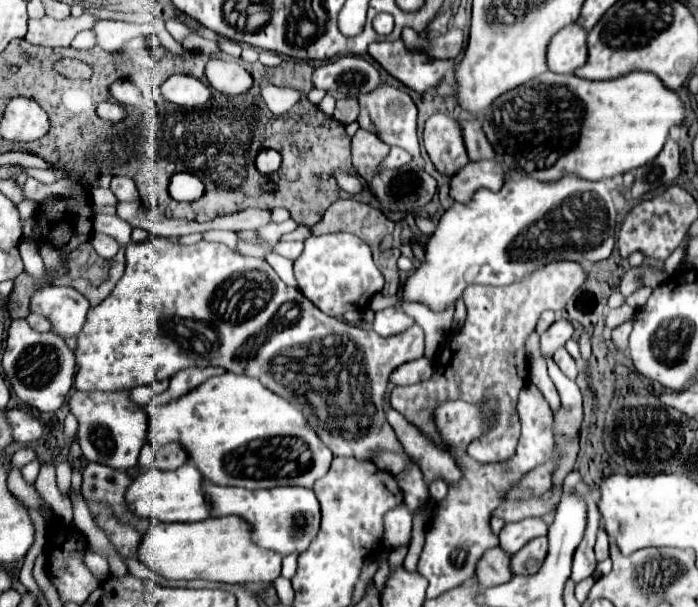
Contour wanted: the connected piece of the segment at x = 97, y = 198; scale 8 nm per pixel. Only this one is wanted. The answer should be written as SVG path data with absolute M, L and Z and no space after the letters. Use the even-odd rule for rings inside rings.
M94 187L90 189L90 197L96 205L116 205L116 197L110 189L102 189L102 187Z

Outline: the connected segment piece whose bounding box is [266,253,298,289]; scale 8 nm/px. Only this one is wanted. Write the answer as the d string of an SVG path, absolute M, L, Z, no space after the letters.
M276 253L268 255L266 260L286 285L298 289L297 281L293 273L292 261Z

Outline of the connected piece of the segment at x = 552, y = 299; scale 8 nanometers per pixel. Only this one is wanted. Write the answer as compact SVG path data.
M554 261L538 269L530 277L508 287L466 287L466 321L462 329L448 336L446 343L436 355L434 375L426 381L394 387L390 393L390 405L404 413L404 417L416 425L424 437L428 437L436 447L444 447L442 437L438 437L434 411L440 403L450 399L464 401L484 401L496 397L500 401L498 425L476 443L470 443L466 453L480 463L508 461L516 453L520 439L520 419L516 411L516 399L524 383L528 381L528 361L524 353L524 341L534 331L536 321L542 311L560 311L572 297L572 293L584 283L584 271L580 263Z

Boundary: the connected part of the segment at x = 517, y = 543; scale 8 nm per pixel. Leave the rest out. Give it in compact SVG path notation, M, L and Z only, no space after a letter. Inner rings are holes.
M530 517L530 519L522 519L518 523L506 523L504 529L500 531L500 547L508 553L518 553L518 549L522 549L528 541L546 535L548 533L548 523L540 517Z

